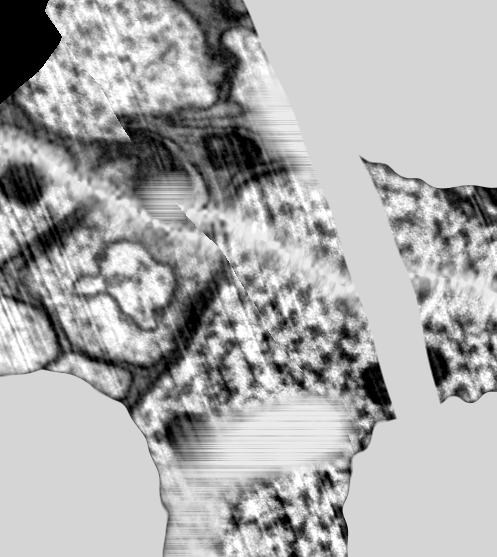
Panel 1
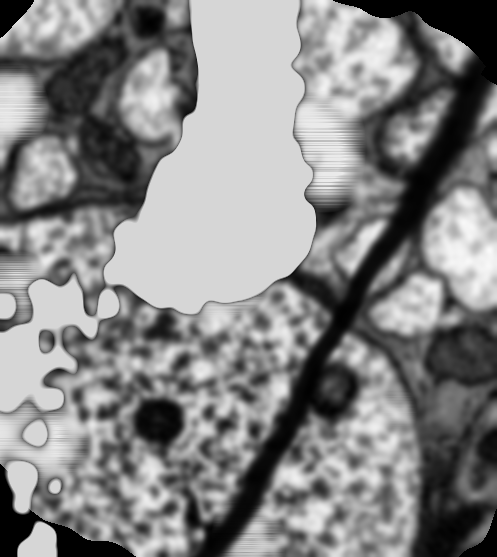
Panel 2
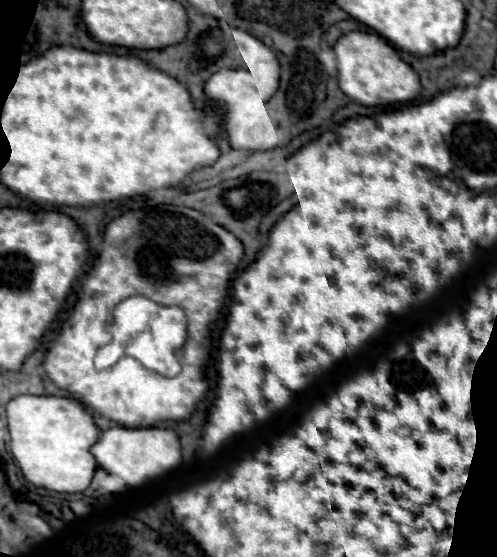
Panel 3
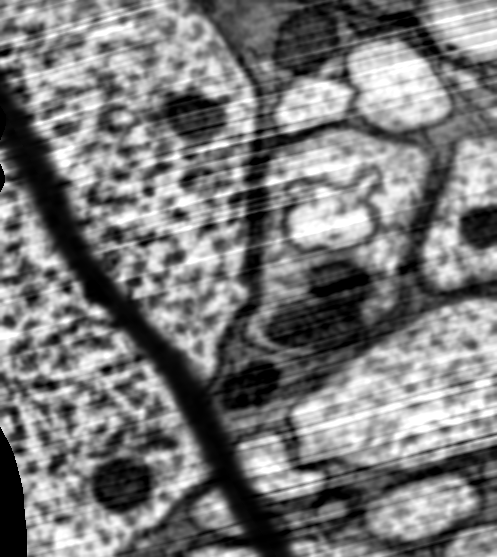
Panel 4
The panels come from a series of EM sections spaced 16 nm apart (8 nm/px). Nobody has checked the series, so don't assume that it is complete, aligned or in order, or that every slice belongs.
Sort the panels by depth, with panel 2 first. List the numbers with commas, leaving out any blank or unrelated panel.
2, 3, 1, 4

